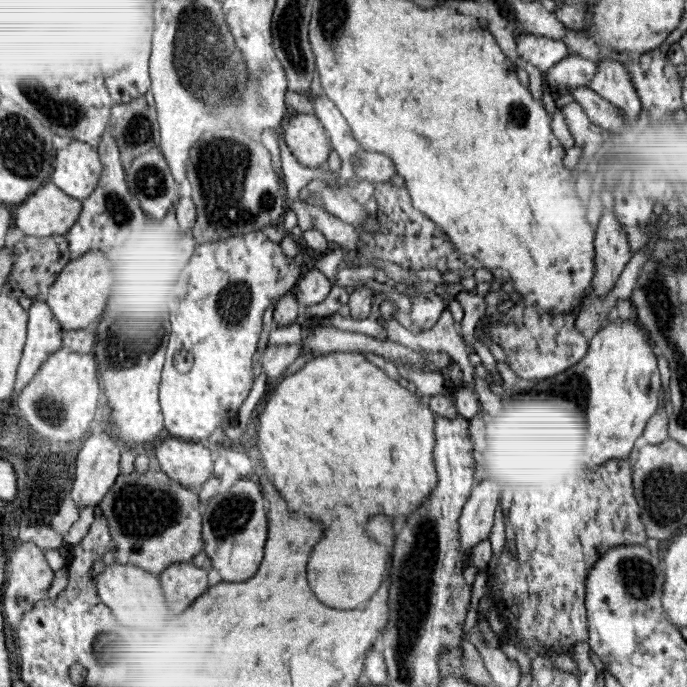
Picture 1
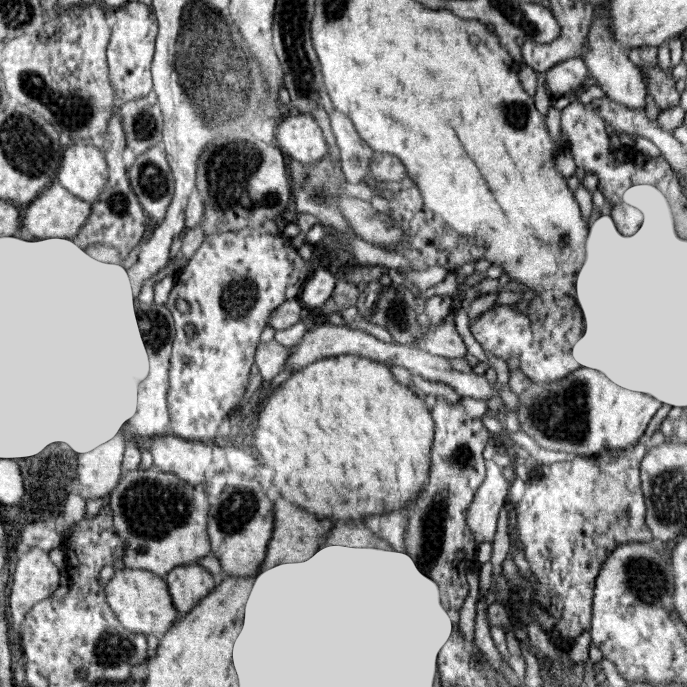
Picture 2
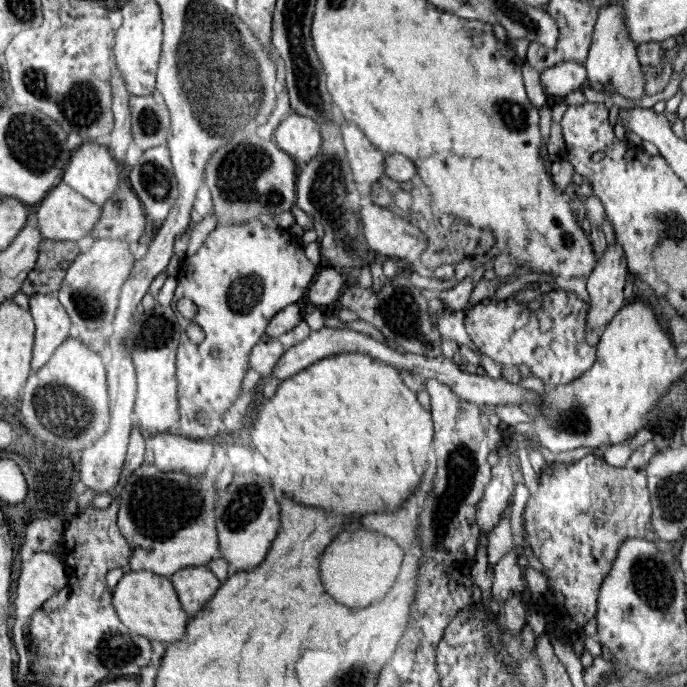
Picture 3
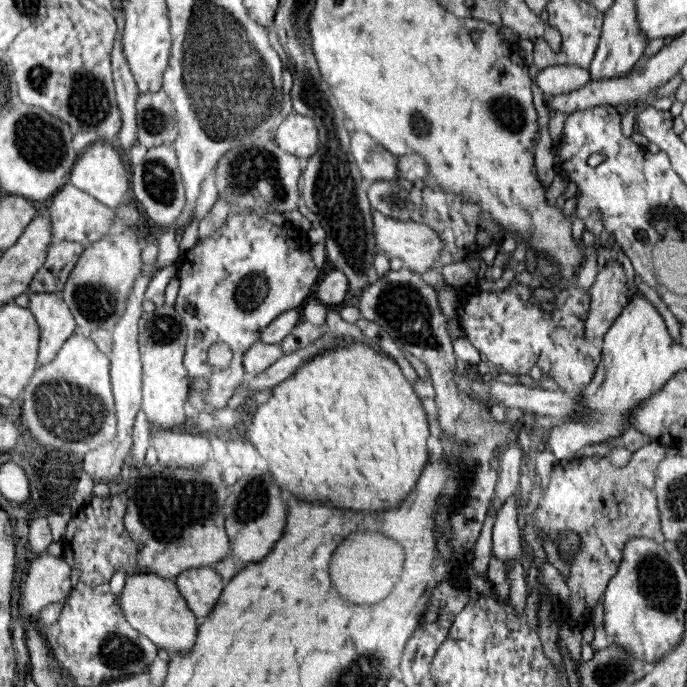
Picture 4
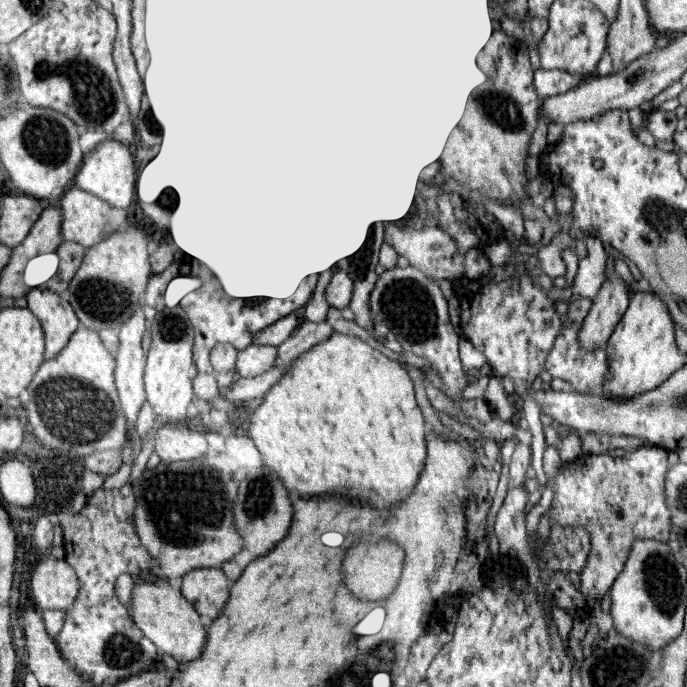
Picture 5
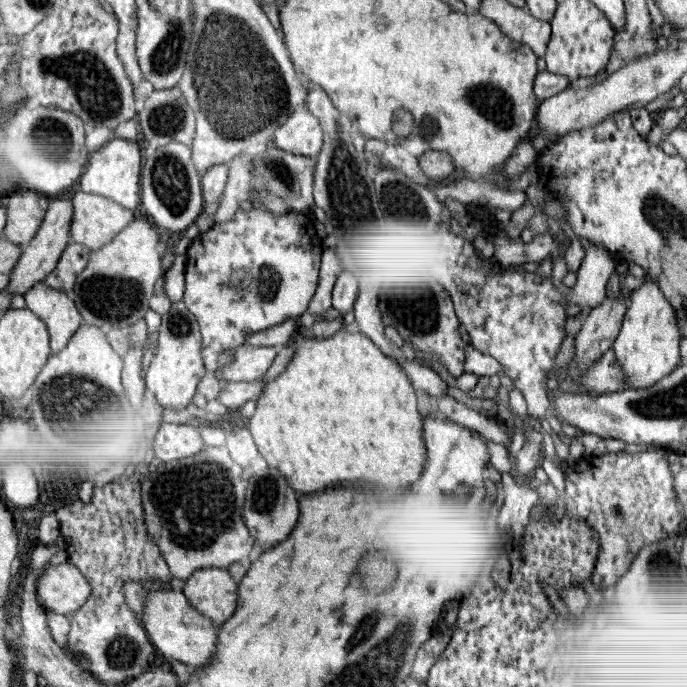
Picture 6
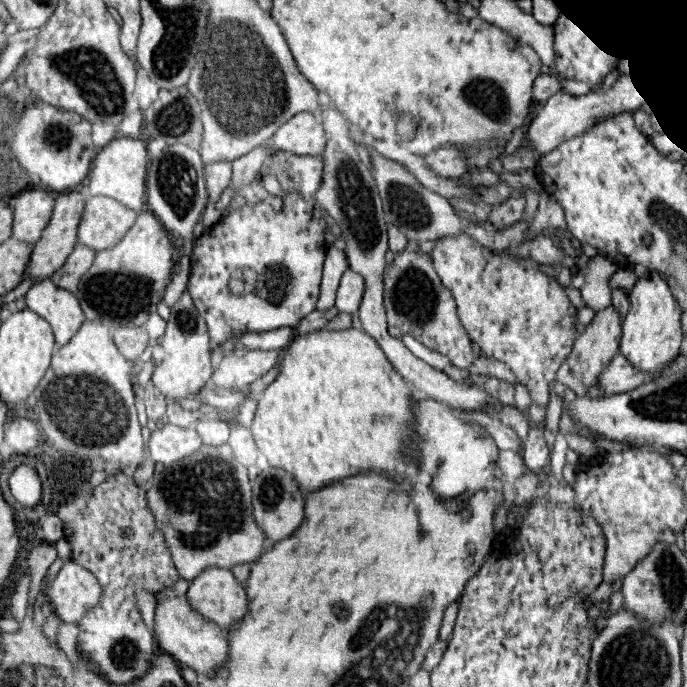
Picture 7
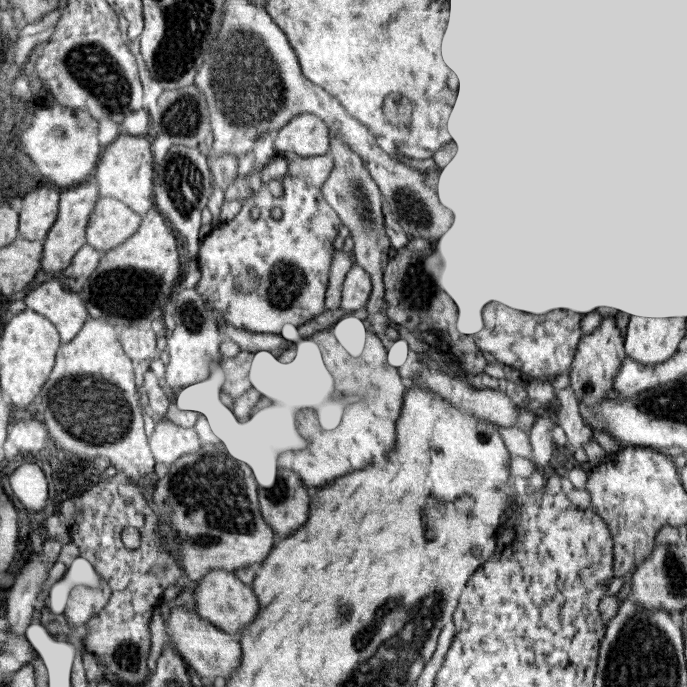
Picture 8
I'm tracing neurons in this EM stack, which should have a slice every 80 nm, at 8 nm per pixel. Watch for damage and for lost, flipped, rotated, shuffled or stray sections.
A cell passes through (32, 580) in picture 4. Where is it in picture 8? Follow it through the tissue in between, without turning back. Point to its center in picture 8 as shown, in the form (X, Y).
(83, 593)

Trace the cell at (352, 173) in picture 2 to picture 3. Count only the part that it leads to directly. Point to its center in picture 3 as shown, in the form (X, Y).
(368, 165)

